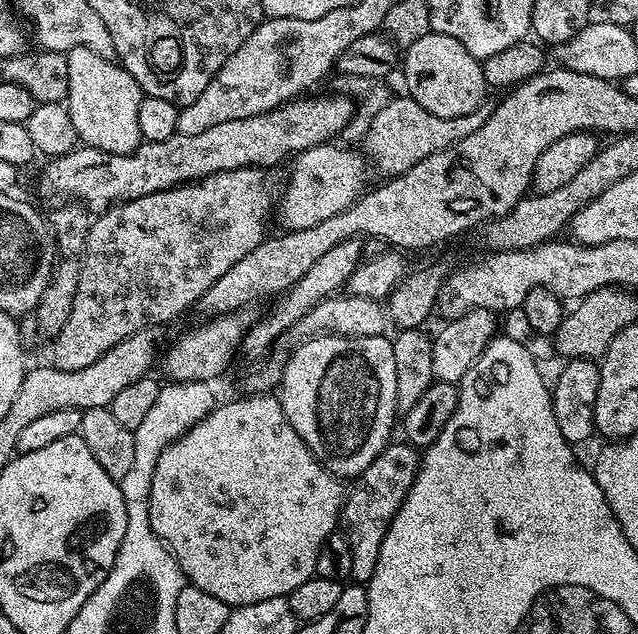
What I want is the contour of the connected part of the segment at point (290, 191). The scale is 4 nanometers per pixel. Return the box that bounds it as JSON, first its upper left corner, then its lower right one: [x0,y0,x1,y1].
[278,142,370,231]

